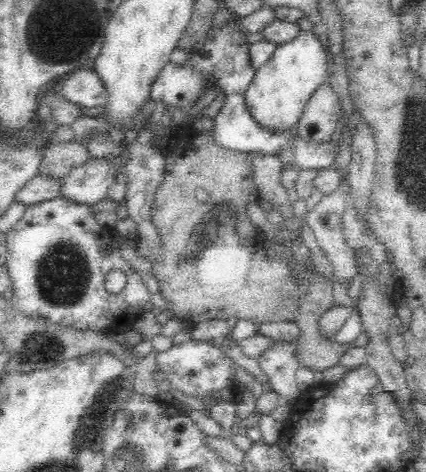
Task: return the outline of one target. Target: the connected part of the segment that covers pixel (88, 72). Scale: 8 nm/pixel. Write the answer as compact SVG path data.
M92 66L73 69L58 81L59 93L80 107L98 107L105 102L103 85Z

